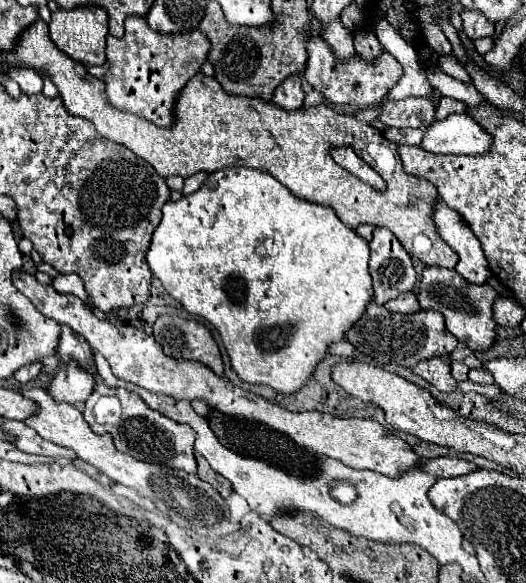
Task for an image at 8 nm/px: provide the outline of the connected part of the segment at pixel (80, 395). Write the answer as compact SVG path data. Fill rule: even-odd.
M75 362L59 370L53 382L47 386L47 392L55 400L69 402L73 406L81 406L89 398L91 390L93 390L93 376L81 372L81 368Z

